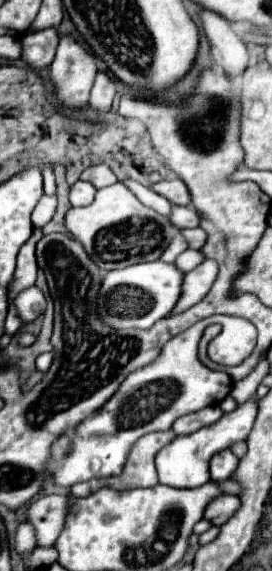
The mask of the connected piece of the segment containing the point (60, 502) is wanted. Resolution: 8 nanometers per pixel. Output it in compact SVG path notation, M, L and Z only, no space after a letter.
M42 496L28 508L28 522L36 528L38 546L52 546L66 524L70 496Z

